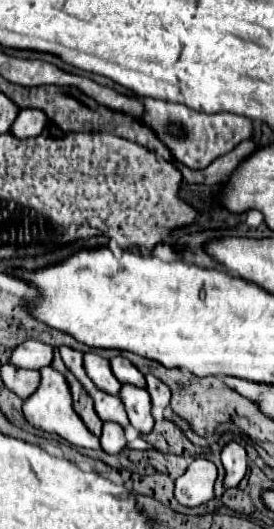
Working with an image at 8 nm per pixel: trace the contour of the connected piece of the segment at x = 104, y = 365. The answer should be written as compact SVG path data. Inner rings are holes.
M94 352L84 354L84 370L88 374L88 378L96 384L96 388L100 388L106 394L116 396L122 388L122 384L116 380L116 376L110 370L110 362Z

